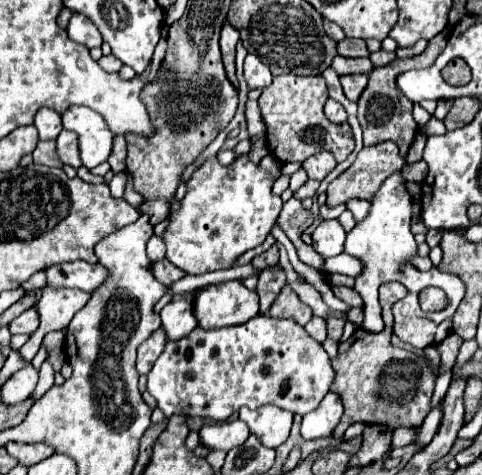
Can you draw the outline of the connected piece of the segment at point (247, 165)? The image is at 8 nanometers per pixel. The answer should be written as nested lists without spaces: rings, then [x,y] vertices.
[[[238,156],[230,166],[220,166],[216,158],[206,160],[188,180],[188,192],[180,210],[170,214],[170,226],[164,234],[166,258],[186,274],[206,274],[212,270],[230,268],[242,252],[262,244],[276,222],[282,210],[282,200],[272,194],[272,184],[274,178],[270,178],[270,174],[258,164],[252,164],[248,156]]]

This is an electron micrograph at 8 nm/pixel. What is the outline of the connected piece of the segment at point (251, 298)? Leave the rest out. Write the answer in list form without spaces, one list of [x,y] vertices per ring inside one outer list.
[[[240,280],[204,286],[196,292],[196,298],[194,298],[194,316],[198,320],[198,326],[204,330],[244,324],[256,314],[258,314],[258,294],[248,290]]]

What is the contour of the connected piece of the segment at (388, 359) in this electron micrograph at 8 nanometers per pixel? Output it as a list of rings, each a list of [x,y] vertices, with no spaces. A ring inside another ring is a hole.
[[[399,282],[383,284],[379,288],[379,300],[385,323],[384,330],[374,334],[358,328],[346,342],[338,346],[338,358],[332,360],[336,378],[330,386],[340,394],[344,404],[344,416],[336,426],[332,437],[342,439],[346,428],[354,422],[380,424],[386,428],[418,428],[430,412],[430,400],[434,394],[436,370],[430,368],[424,356],[392,346],[393,304],[407,295],[407,289]]]

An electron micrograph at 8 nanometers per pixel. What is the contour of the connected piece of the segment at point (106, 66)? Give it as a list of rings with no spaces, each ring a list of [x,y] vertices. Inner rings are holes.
[[[110,54],[110,56],[102,56],[102,58],[98,60],[98,64],[100,64],[100,68],[106,70],[106,72],[118,72],[118,70],[122,68],[122,62],[120,62],[118,58],[114,58],[112,54]]]

